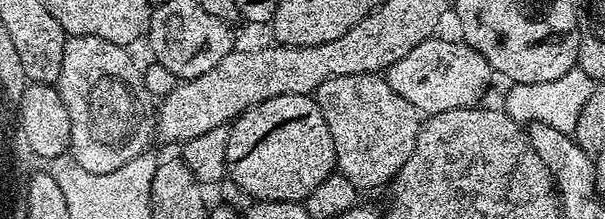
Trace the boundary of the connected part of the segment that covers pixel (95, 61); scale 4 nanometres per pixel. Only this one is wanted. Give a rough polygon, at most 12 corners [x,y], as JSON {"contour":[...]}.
{"contour":[[64,41],[60,89],[78,166],[149,147],[150,97],[123,44]]}

